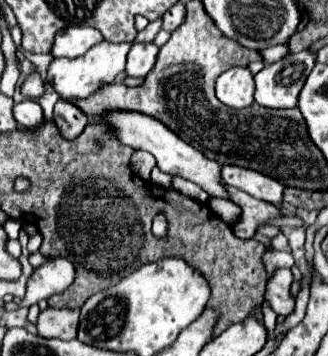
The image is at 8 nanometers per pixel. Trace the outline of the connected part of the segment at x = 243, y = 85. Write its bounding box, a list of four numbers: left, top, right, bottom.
[216,67,254,109]

